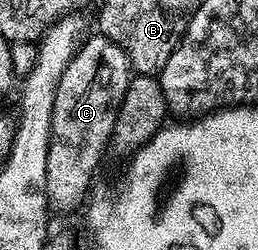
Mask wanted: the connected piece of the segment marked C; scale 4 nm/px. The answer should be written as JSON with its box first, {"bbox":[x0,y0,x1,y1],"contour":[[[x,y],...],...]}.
{"bbox":[46,34,132,212],"contour":[[[94,34],[68,62],[56,86],[46,170],[46,203],[58,212],[70,212],[87,199],[86,191],[102,160],[106,143],[111,143],[132,69],[124,49],[104,35]]]}

